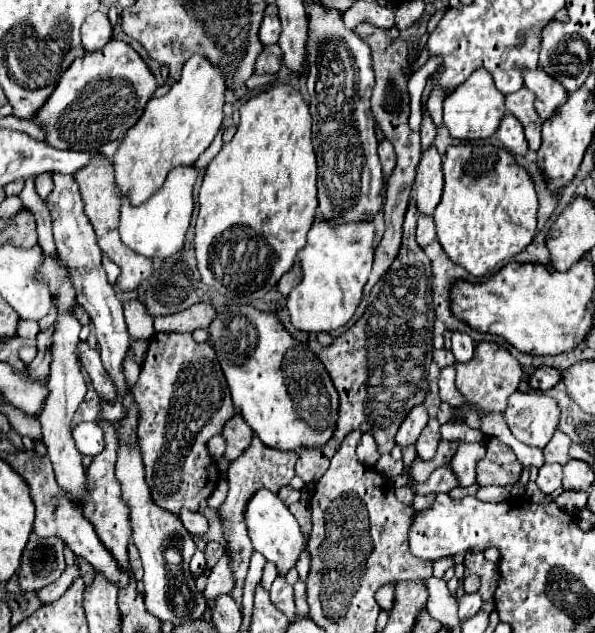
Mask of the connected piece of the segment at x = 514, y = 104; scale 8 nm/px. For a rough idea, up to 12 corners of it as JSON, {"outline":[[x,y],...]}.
{"outline":[[521,88],[505,96],[505,108],[523,124],[529,150],[541,146],[535,96]]}

